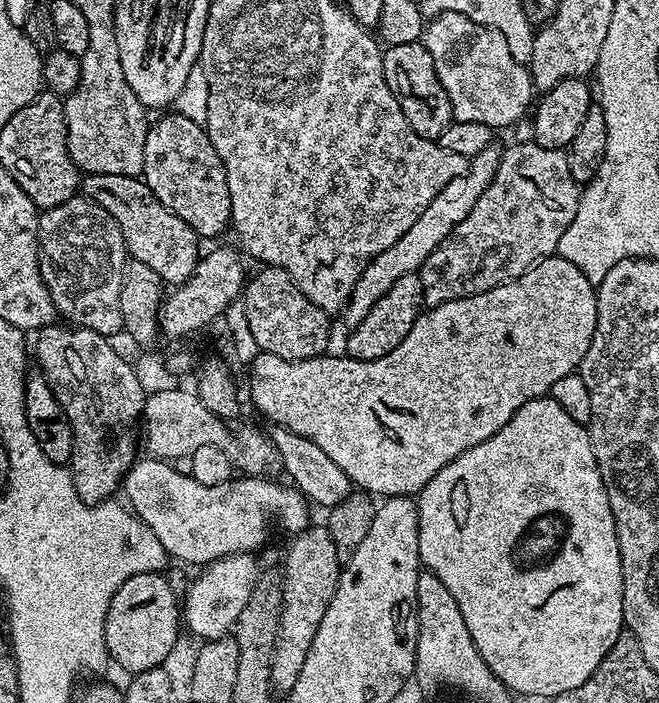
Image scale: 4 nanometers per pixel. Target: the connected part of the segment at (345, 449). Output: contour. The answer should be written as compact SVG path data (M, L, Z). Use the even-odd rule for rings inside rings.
M558 255L547 256L545 260L539 260L537 264L525 270L518 278L514 278L505 284L494 286L494 290L486 290L482 294L474 294L466 298L458 298L450 302L433 304L427 310L421 311L420 316L414 322L410 334L402 338L402 342L390 354L386 354L377 360L355 360L353 356L341 354L341 356L315 356L305 360L287 360L278 358L278 354L259 351L255 360L250 365L252 373L248 376L248 388L252 391L252 404L268 420L273 420L273 425L288 428L294 434L302 434L302 438L310 438L314 446L322 446L322 451L339 466L352 479L357 489L363 490L376 498L390 496L415 497L458 454L478 446L478 442L486 442L526 402L530 402L539 396L551 393L554 382L560 382L566 378L566 374L579 369L582 358L586 358L586 350L590 350L590 338L594 338L594 326L596 325L596 288L588 281L586 274L574 266L574 262L566 262L566 258Z

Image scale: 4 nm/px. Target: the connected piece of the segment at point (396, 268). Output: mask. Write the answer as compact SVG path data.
M493 142L489 148L482 150L482 154L471 157L463 176L450 178L450 182L446 182L446 186L442 186L442 190L434 194L434 202L430 202L430 206L426 206L426 210L418 214L418 222L414 222L414 226L410 226L410 230L406 230L406 234L402 234L402 238L398 238L398 242L390 246L390 250L382 250L382 254L378 254L378 258L374 258L366 266L366 270L362 270L358 282L354 282L354 290L347 304L342 309L345 329L356 328L358 322L362 322L366 314L370 314L370 306L374 306L374 302L378 302L378 298L382 298L382 294L386 294L386 290L390 290L390 286L398 282L398 278L419 273L426 258L434 254L436 247L452 233L454 226L458 226L458 222L462 222L462 218L466 218L466 214L474 210L478 198L486 194L486 186L494 182L494 174L498 172L501 155L501 145Z

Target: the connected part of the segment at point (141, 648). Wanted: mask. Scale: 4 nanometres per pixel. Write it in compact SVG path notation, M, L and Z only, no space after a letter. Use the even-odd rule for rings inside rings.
M158 572L134 574L110 598L110 610L106 610L108 655L113 665L125 668L128 674L161 667L182 633L182 608L166 577Z

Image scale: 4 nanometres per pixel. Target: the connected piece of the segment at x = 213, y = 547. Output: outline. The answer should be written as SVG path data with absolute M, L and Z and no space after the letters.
M155 458L137 459L132 469L124 475L122 496L130 505L131 511L139 518L140 523L152 529L154 538L162 542L164 551L173 561L181 560L184 564L200 564L207 566L223 556L237 556L239 552L255 553L268 540L268 531L272 524L280 520L288 534L303 532L309 527L308 511L310 505L297 488L275 484L272 478L241 475L240 480L230 478L226 482L218 482L214 486L202 486L187 471L179 472L175 463Z

